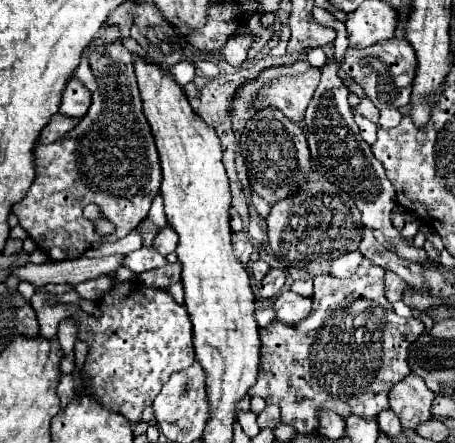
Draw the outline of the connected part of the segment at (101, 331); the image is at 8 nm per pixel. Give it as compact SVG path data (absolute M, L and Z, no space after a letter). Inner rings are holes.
M138 282L118 284L106 292L100 310L100 318L92 318L82 310L74 314L80 326L78 340L90 346L84 362L88 392L108 410L138 424L142 422L142 410L154 402L166 378L194 362L192 322L184 306L176 304L166 290L146 288Z

